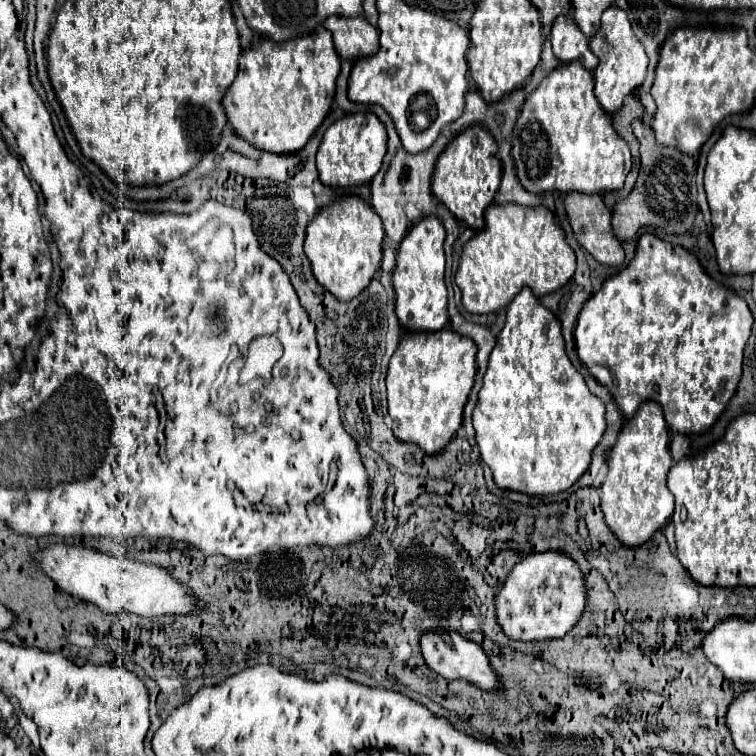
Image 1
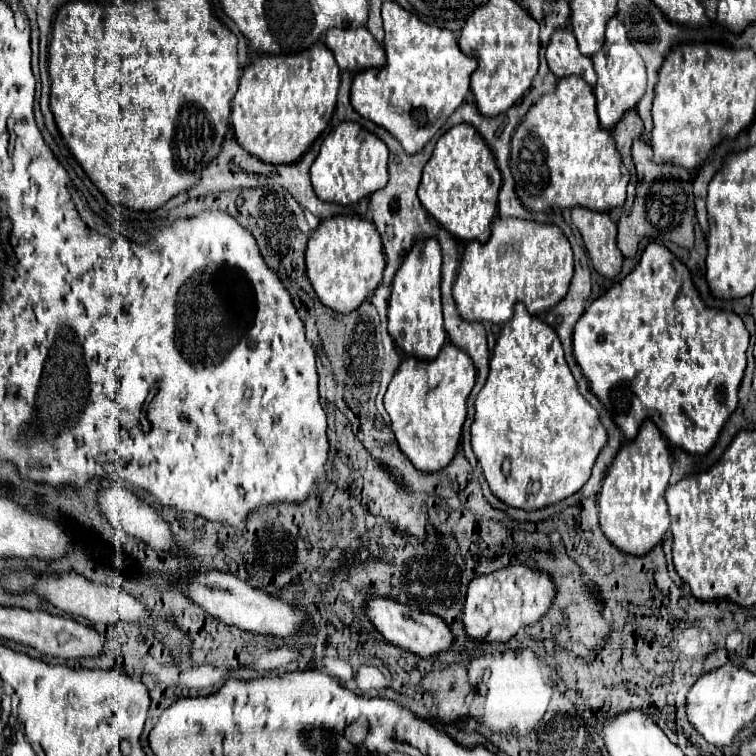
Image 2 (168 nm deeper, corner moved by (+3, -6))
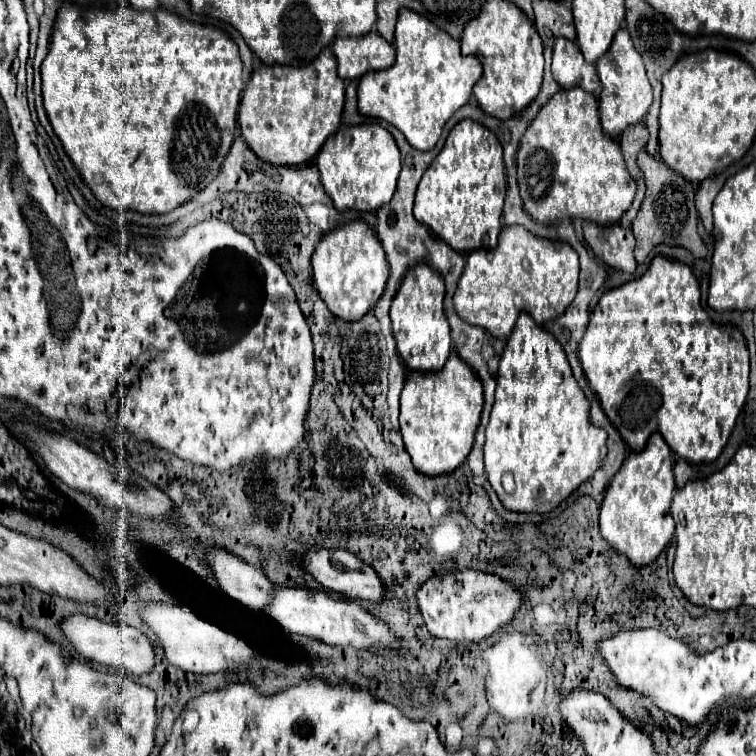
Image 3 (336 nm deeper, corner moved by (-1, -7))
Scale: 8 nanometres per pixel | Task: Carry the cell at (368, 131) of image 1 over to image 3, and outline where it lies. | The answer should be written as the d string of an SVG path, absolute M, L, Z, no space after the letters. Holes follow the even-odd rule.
M340 125L340 129L322 145L316 165L320 169L322 187L330 195L336 209L374 211L382 203L388 203L396 191L400 151L394 137L380 125Z

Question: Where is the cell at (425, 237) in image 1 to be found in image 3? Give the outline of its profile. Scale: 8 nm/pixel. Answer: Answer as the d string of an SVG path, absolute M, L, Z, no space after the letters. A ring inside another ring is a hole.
M420 263L418 267L412 267L406 273L406 279L402 279L398 293L392 299L390 319L394 339L398 343L398 355L402 357L404 365L412 371L440 371L450 355L452 339L442 307L444 291L444 277L430 265Z

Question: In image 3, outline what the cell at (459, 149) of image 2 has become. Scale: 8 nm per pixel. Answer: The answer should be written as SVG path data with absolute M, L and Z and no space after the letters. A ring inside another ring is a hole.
M464 119L450 131L432 167L422 175L416 189L414 217L460 253L490 249L502 229L504 193L506 173L496 135L484 125Z

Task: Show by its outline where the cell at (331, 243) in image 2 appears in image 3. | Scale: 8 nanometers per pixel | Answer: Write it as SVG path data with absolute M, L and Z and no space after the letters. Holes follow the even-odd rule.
M350 221L328 231L312 255L314 285L332 315L344 321L362 319L380 299L388 281L388 263L382 243L364 221Z

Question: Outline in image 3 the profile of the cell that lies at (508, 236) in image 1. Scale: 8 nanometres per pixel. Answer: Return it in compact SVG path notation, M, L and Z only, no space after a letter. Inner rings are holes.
M510 225L500 231L498 245L492 251L472 251L466 257L464 273L458 281L454 293L454 309L460 319L470 325L478 325L486 329L490 335L498 339L508 339L516 317L520 311L526 311L534 317L536 323L544 323L564 313L564 309L572 303L578 289L578 253L564 241L550 241L536 237L522 225Z

